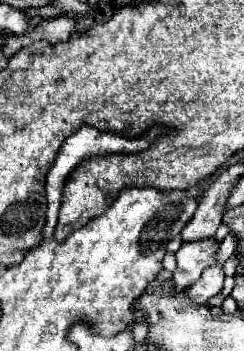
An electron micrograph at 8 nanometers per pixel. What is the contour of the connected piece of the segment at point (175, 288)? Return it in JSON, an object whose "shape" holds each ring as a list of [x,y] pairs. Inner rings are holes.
{"shape":[[[214,237],[206,241],[198,241],[194,245],[182,245],[176,251],[176,271],[172,275],[172,289],[170,293],[180,293],[186,289],[186,285],[192,285],[198,281],[202,271],[210,265],[214,265],[214,255],[218,247],[214,245]]]}

